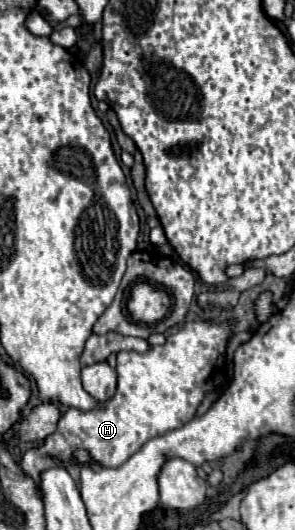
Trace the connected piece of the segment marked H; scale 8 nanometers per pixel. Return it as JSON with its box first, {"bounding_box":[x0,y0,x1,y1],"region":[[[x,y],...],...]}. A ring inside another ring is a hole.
{"bounding_box":[19,320,229,494],"region":[[[207,320],[187,322],[177,334],[169,336],[165,346],[153,346],[147,354],[119,352],[117,354],[117,392],[111,400],[91,412],[67,410],[57,424],[57,430],[37,448],[31,448],[19,460],[23,472],[35,480],[41,494],[41,472],[53,466],[69,468],[75,460],[75,450],[85,448],[91,460],[103,468],[119,468],[127,462],[149,438],[157,432],[181,428],[193,416],[205,394],[205,380],[213,372],[215,360],[225,352],[229,328]]]}

